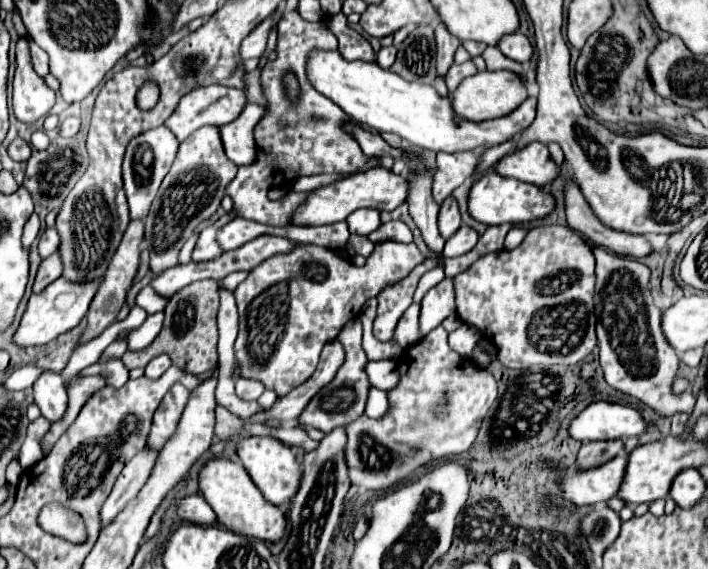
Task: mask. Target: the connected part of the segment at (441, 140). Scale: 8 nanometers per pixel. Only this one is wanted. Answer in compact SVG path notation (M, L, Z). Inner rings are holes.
M312 51L308 63L308 77L312 79L316 91L340 105L356 123L368 125L378 133L396 133L410 147L422 147L426 151L472 151L476 147L494 147L516 139L524 129L528 129L536 117L536 97L528 97L512 113L470 123L460 119L456 123L456 111L452 107L452 97L440 97L432 85L410 83L400 75L378 67L376 63L364 61L344 61L338 51Z

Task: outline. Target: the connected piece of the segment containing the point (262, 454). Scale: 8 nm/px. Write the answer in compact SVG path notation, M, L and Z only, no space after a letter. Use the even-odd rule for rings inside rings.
M248 437L248 439L242 439L238 443L238 453L236 455L244 463L246 471L250 473L252 481L262 491L266 501L270 501L274 505L280 505L280 507L288 507L292 503L294 495L300 489L300 479L302 479L300 467L292 469L292 465L300 465L298 459L296 459L294 447L282 443L274 437Z

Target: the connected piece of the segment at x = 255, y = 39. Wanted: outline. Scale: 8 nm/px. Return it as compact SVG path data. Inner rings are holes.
M278 9L272 17L264 19L264 21L256 27L256 31L254 31L248 39L242 41L242 45L240 45L240 57L242 57L242 59L252 59L252 57L258 59L258 57L262 57L262 53L264 53L264 49L266 49L266 41L268 41L270 27L276 25L278 19L280 19L280 9Z

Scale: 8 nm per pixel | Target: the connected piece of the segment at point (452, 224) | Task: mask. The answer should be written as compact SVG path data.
M450 195L440 207L438 229L440 229L440 235L444 239L448 239L450 235L454 235L458 231L458 227L460 227L460 209L458 209L456 199Z

